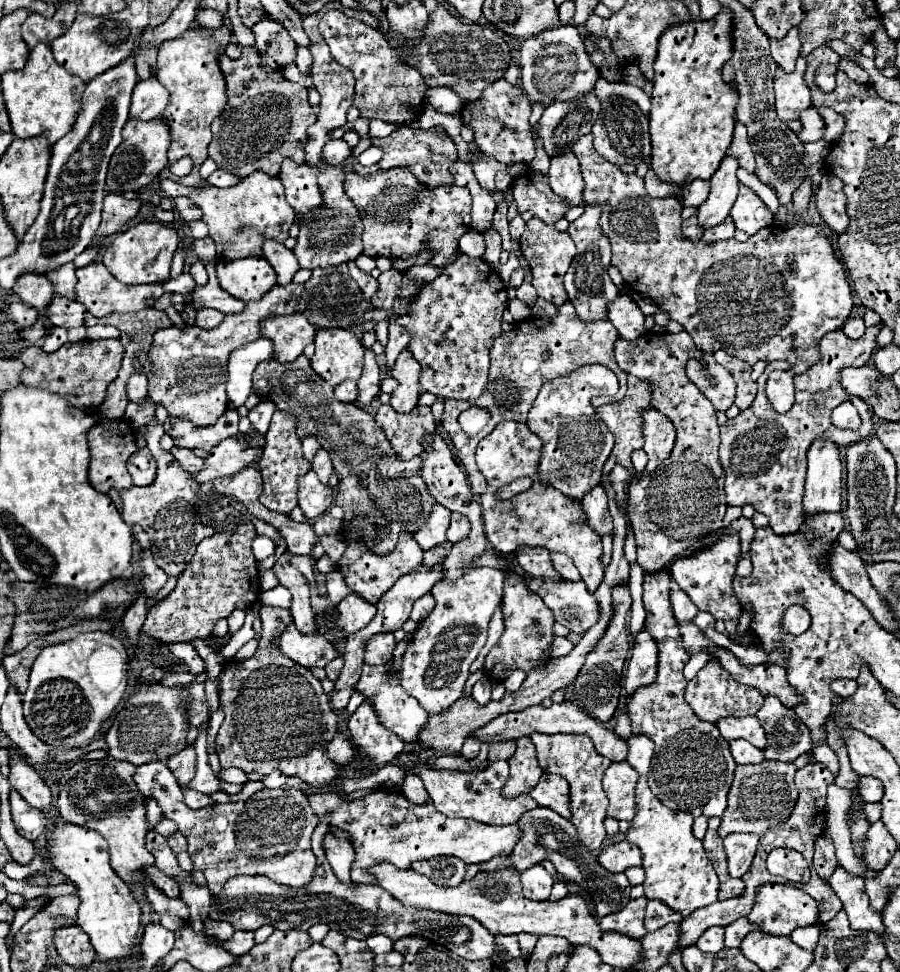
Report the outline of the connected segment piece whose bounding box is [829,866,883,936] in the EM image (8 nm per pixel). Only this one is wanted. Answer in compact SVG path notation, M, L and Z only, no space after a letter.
M837 866L837 870L829 878L829 886L843 902L843 910L849 916L851 928L883 936L883 918L879 916L879 910L871 910L863 882L863 878L851 876L841 866Z

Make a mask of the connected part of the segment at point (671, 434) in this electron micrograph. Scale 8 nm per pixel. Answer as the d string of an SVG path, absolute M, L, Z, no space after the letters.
M655 408L643 410L643 438L647 452L647 468L645 474L651 474L663 460L669 458L673 444L675 444L675 428L667 416L657 412Z

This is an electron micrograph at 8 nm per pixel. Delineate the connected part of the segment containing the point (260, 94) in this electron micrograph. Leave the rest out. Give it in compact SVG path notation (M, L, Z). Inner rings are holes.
M243 48L239 60L219 54L219 66L227 82L229 100L223 116L213 122L209 156L217 162L217 166L245 178L255 170L277 176L285 158L303 164L307 128L317 120L317 114L307 100L307 88L287 82L281 72L267 72L261 68L259 54L253 48Z

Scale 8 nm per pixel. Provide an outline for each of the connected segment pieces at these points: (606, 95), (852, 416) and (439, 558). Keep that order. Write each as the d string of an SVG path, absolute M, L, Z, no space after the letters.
M599 78L594 86L594 91L597 94L600 102L609 99L611 96L623 96L631 100L639 106L641 111L649 114L651 107L650 97L639 87L633 86L625 82L607 82L603 78Z
M849 402L837 406L837 408L833 410L833 416L831 416L831 418L833 418L833 424L835 424L837 428L851 428L851 430L855 430L855 428L861 426L859 414L857 414L857 410L855 410Z
M443 542L443 544L439 544L439 546L435 546L435 548L431 548L431 550L427 550L425 552L425 558L423 558L423 564L425 566L435 566L435 564L441 564L443 560L445 560L445 556L447 556L447 552L451 550L451 542Z

